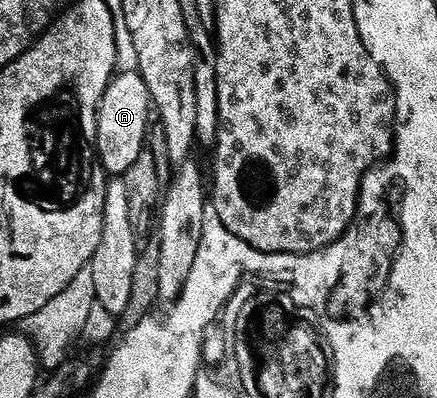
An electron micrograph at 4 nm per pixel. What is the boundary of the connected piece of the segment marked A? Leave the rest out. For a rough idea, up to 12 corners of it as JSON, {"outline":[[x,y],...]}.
{"outline":[[136,70],[114,74],[97,110],[106,176],[147,150],[151,100]]}

